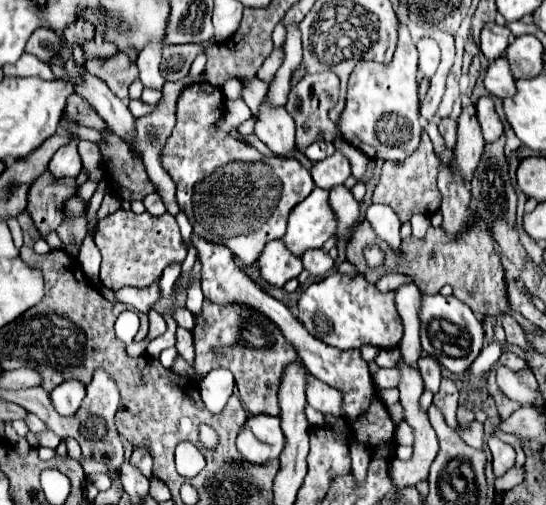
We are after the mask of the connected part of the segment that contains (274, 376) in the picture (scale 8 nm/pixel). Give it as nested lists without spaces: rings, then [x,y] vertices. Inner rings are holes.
[[[204,300],[204,306],[200,314],[196,314],[196,324],[192,328],[194,336],[194,348],[196,348],[196,358],[194,366],[202,374],[208,374],[214,368],[226,368],[234,374],[240,400],[244,408],[258,416],[258,414],[268,414],[268,416],[278,416],[278,386],[280,386],[280,376],[286,368],[286,364],[296,360],[296,350],[292,350],[292,344],[264,318],[264,314],[256,314],[256,310],[248,310],[246,306],[216,306],[216,302]],[[242,332],[252,332],[264,338],[264,346],[250,346],[244,342]]]

